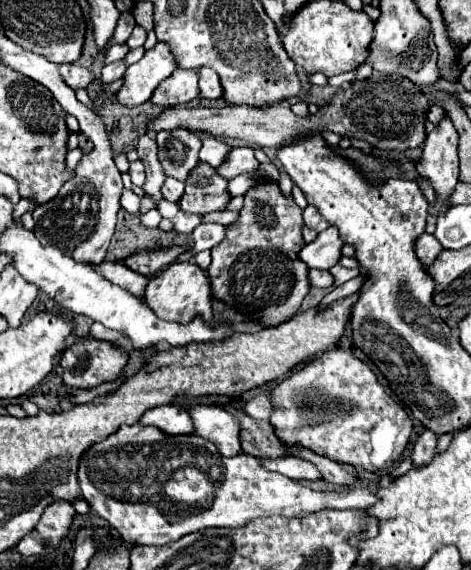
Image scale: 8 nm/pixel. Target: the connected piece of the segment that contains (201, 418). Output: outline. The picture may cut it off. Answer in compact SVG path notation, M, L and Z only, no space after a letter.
M189 407L195 417L195 435L215 443L225 457L241 455L241 423L221 407Z

